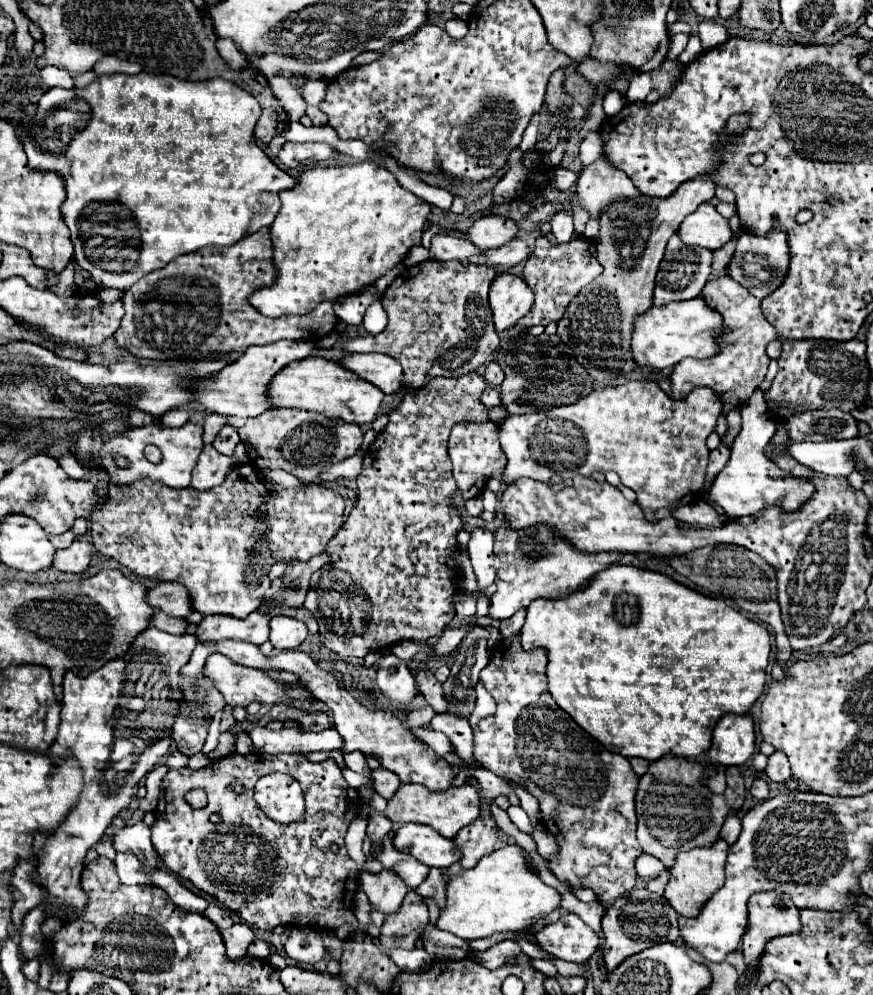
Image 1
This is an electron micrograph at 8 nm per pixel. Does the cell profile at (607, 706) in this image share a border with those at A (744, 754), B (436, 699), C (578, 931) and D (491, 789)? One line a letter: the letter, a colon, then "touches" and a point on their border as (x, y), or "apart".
A: touches (716, 724)
B: apart
C: apart
D: apart

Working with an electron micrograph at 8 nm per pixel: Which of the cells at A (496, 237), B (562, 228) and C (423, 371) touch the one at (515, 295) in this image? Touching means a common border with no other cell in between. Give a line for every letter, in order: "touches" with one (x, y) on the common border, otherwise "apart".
A: apart
B: apart
C: touches (490, 308)

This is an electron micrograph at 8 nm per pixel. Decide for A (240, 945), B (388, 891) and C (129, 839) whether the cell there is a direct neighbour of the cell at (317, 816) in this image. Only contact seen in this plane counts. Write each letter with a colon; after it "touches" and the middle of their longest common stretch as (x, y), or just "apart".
A: touches (248, 924)
B: touches (357, 880)
C: touches (154, 846)

